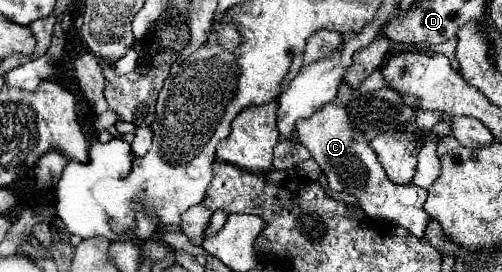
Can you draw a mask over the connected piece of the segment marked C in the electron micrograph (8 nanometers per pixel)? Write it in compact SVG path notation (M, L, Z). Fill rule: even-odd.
M328 103L320 107L310 119L302 119L300 123L296 123L296 131L298 141L312 153L314 161L324 171L330 189L354 195L358 199L358 205L368 217L406 227L418 239L424 237L426 225L432 221L430 215L424 211L426 191L416 187L414 183L396 185L388 181L384 169L376 159L376 153L364 141L362 133L356 131L352 123L348 123L344 105Z

